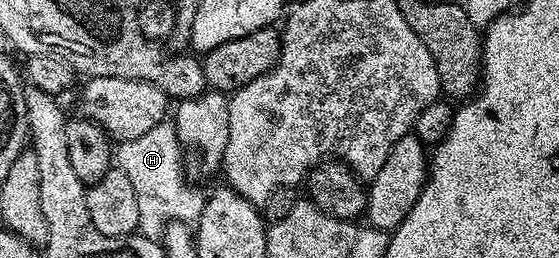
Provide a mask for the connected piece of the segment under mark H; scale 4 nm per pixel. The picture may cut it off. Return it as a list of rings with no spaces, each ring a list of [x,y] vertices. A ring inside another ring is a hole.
[[[164,121],[144,137],[136,137],[127,143],[119,142],[116,147],[117,170],[132,181],[132,189],[136,193],[136,209],[140,209],[138,231],[148,239],[157,240],[175,219],[178,225],[197,224],[200,213],[204,209],[207,196],[202,195],[198,187],[193,187],[186,178],[182,162],[182,150],[178,148],[178,138],[174,132],[174,124]]]

